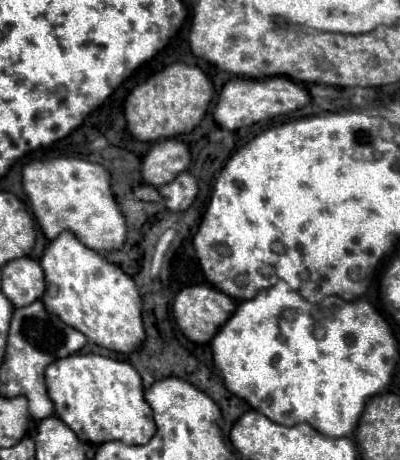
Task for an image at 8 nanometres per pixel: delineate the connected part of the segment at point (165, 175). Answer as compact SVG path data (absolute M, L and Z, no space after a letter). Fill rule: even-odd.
M166 138L152 144L142 162L142 176L146 184L164 186L172 182L190 164L190 150L178 138Z

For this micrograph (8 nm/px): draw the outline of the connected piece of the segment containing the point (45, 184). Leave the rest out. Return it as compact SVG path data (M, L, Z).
M52 158L44 162L30 162L22 172L22 184L32 212L48 240L54 240L60 232L70 230L82 244L96 252L122 248L126 240L126 220L114 200L110 174L100 164L80 158Z

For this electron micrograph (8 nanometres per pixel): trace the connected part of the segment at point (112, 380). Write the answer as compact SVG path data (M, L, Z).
M72 354L52 362L46 368L46 388L50 400L54 402L54 416L60 418L66 426L70 426L82 442L102 444L118 440L124 444L146 444L156 432L152 408L144 400L142 378L128 362L112 360L98 354Z

